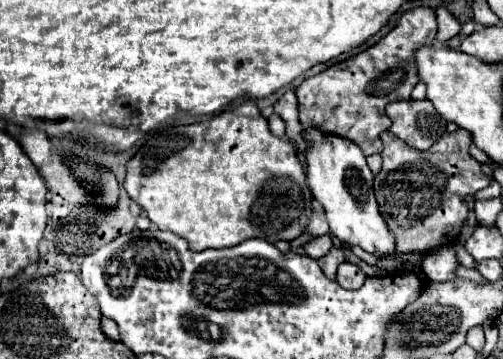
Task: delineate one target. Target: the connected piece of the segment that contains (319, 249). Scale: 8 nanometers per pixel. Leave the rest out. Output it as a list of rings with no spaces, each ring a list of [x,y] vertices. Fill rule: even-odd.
[[[325,234],[325,236],[321,236],[321,238],[315,238],[315,240],[311,240],[309,244],[305,244],[305,252],[307,252],[307,256],[311,256],[311,258],[323,258],[329,250],[333,248],[333,242],[331,242],[331,236],[329,234]]]

